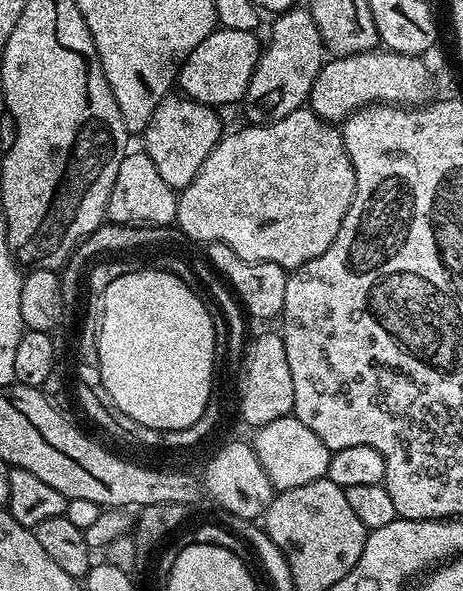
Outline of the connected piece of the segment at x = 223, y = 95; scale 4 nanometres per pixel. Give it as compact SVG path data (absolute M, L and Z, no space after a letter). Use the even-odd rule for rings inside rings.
M220 27L186 57L180 67L178 87L188 98L206 103L213 109L221 109L227 103L239 104L248 92L254 69L260 60L262 43L256 40L256 31L243 31L242 29L226 29Z

